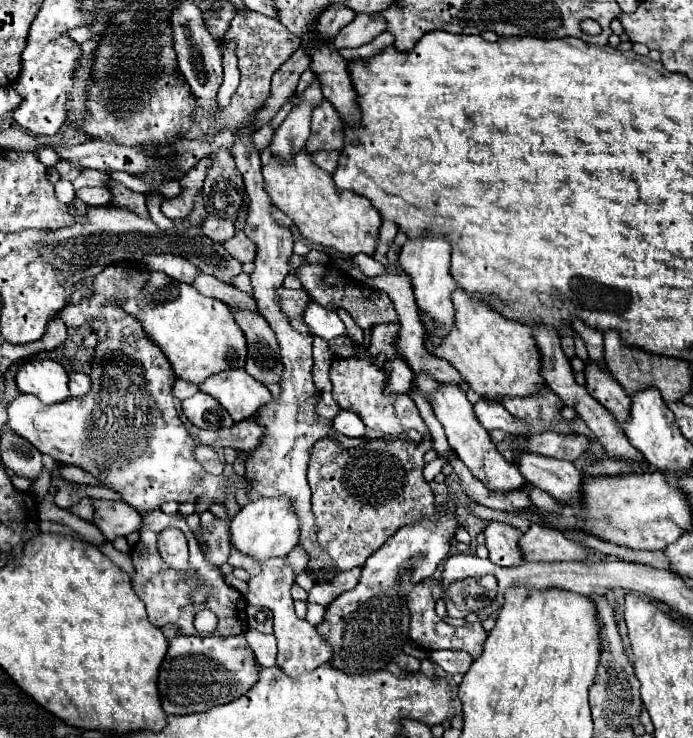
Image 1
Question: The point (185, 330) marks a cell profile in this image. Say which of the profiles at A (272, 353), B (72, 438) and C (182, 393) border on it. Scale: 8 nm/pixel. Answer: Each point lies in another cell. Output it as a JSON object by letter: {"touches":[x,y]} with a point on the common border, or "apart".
{"A":{"touches":[240,330]},"B":{"touches":[149,338]},"C":{"touches":[187,381]}}

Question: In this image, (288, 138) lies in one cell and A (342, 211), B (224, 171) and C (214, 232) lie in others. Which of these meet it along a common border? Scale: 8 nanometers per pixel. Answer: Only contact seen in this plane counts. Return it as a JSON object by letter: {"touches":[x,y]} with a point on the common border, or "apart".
{"A":{"touches":[288,159]},"B":"apart","C":"apart"}

